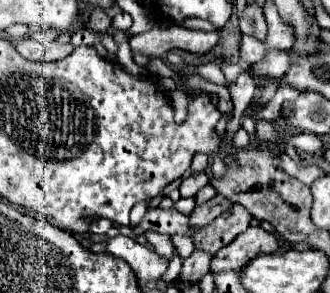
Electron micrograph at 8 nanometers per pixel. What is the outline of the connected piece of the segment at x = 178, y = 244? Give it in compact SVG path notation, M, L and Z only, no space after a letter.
M174 234L171 236L171 240L182 259L187 258L194 251L194 244L192 243L191 238Z

